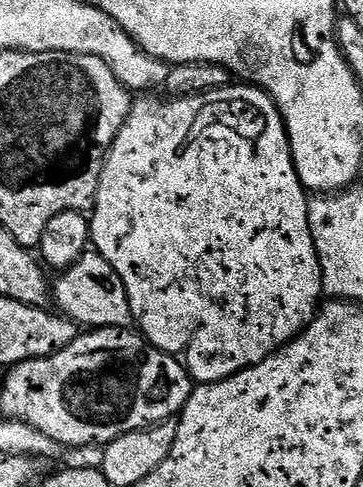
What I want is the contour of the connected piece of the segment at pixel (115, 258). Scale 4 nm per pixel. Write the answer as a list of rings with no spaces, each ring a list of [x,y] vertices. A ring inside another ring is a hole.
[[[232,85],[224,87],[222,91],[206,91],[203,96],[185,95],[163,98],[164,100],[158,99],[159,97],[158,94],[147,93],[132,102],[125,125],[107,151],[99,192],[89,215],[89,239],[98,255],[105,257],[105,261],[113,265],[117,277],[121,277],[129,297],[131,318],[143,338],[157,350],[181,357],[183,366],[196,384],[219,383],[222,379],[244,371],[246,367],[265,361],[276,351],[292,343],[319,313],[325,292],[317,249],[313,245],[309,229],[309,195],[295,172],[291,142],[283,118],[279,115],[274,101],[260,87]]]

